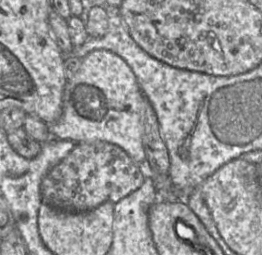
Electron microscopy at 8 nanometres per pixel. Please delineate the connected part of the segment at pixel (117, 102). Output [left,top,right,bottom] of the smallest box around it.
[49,49,147,164]

